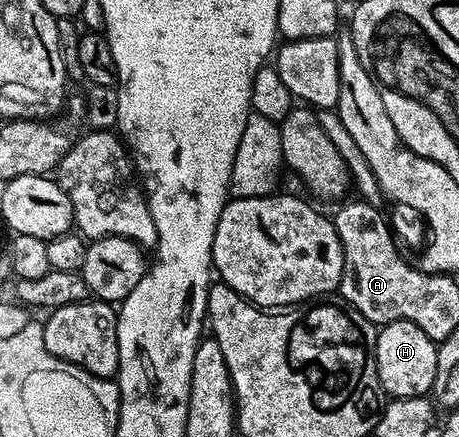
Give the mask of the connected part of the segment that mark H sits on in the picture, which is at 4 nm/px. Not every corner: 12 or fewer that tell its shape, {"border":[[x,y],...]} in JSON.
{"border":[[385,323],[376,368],[390,398],[429,395],[438,348],[416,324]]}

